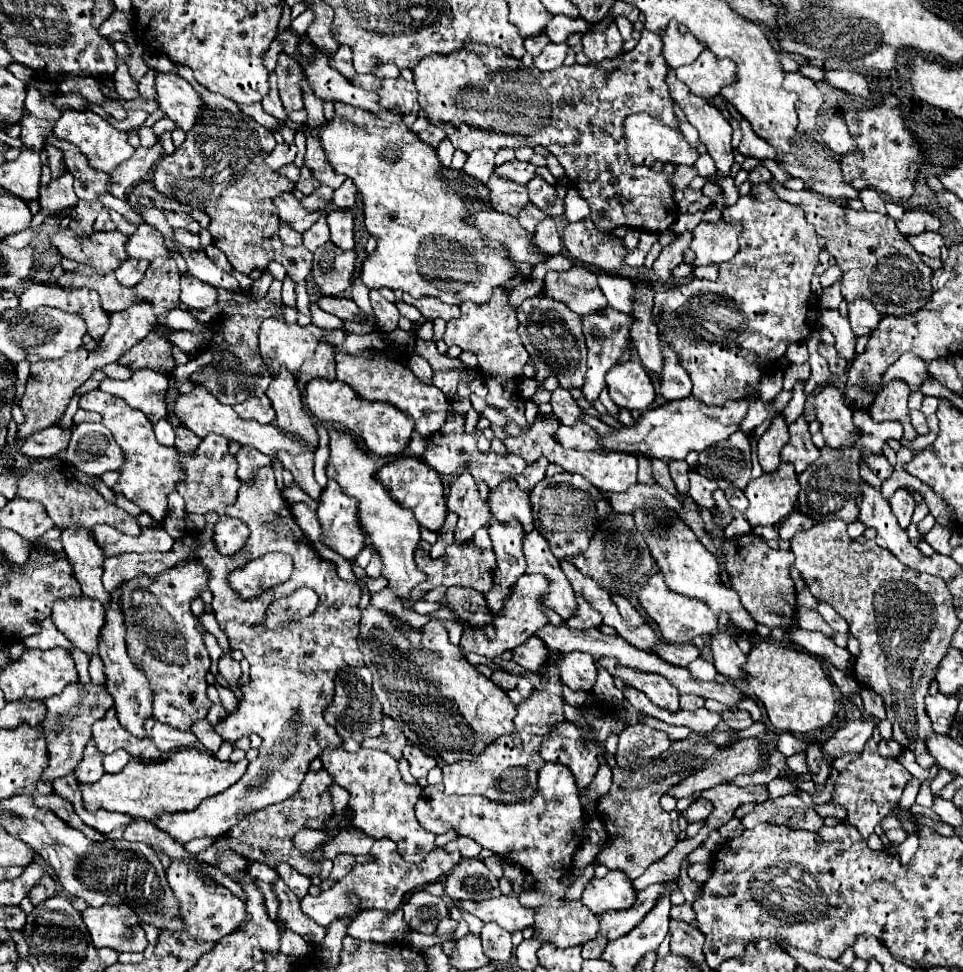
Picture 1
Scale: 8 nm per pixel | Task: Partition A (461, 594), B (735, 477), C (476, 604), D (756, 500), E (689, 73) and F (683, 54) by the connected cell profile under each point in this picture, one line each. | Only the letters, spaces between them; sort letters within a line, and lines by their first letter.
A C
B
D
E
F

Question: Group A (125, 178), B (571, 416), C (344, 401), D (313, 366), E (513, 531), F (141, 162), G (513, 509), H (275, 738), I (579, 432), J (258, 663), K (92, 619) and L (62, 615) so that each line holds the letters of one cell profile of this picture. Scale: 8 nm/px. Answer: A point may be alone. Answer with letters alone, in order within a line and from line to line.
A F
B
C
D
E
G
H J
I
K L

